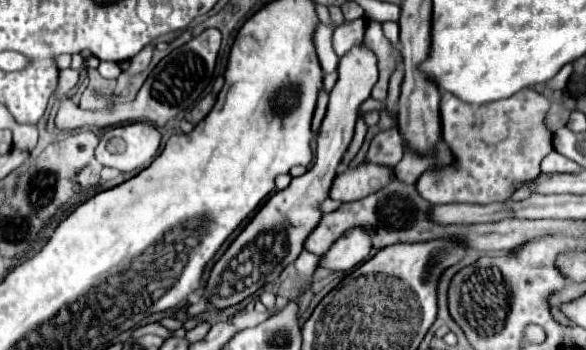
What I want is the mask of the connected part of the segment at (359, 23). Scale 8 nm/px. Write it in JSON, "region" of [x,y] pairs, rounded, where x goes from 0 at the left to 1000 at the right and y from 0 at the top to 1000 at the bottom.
{"region":[[[608,54],[608,60],[587,60],[580,77],[570,83],[570,146],[577,163],[587,163],[601,134],[618,123],[621,106],[621,83],[625,83],[625,60],[621,54]]]}

